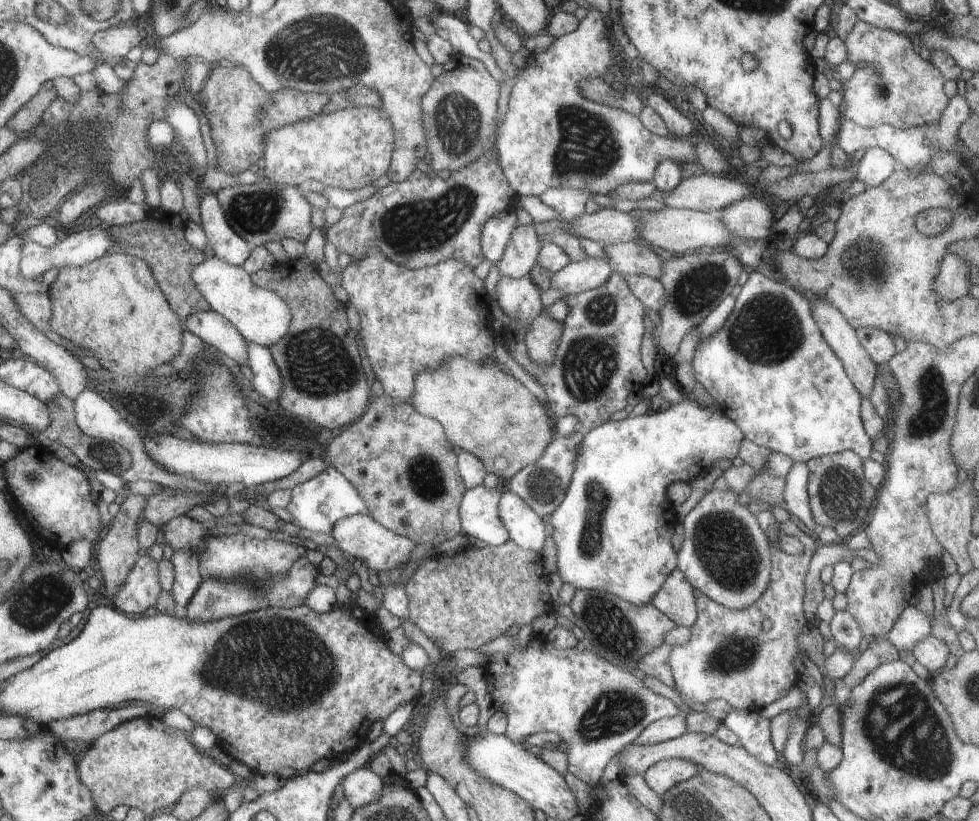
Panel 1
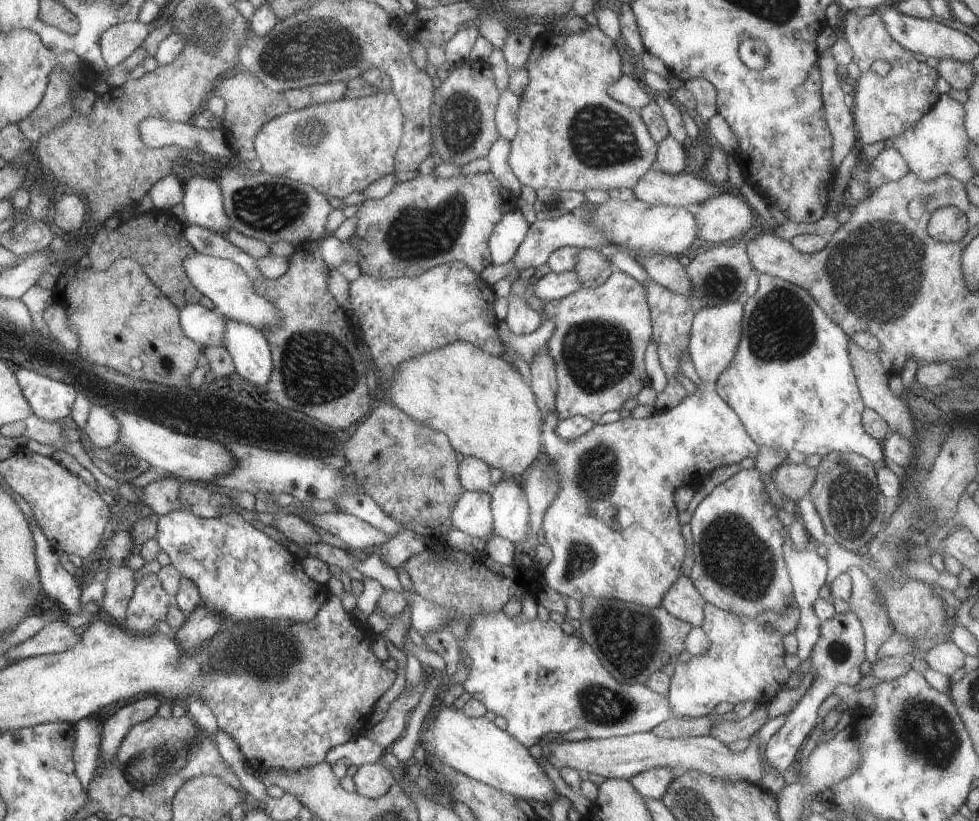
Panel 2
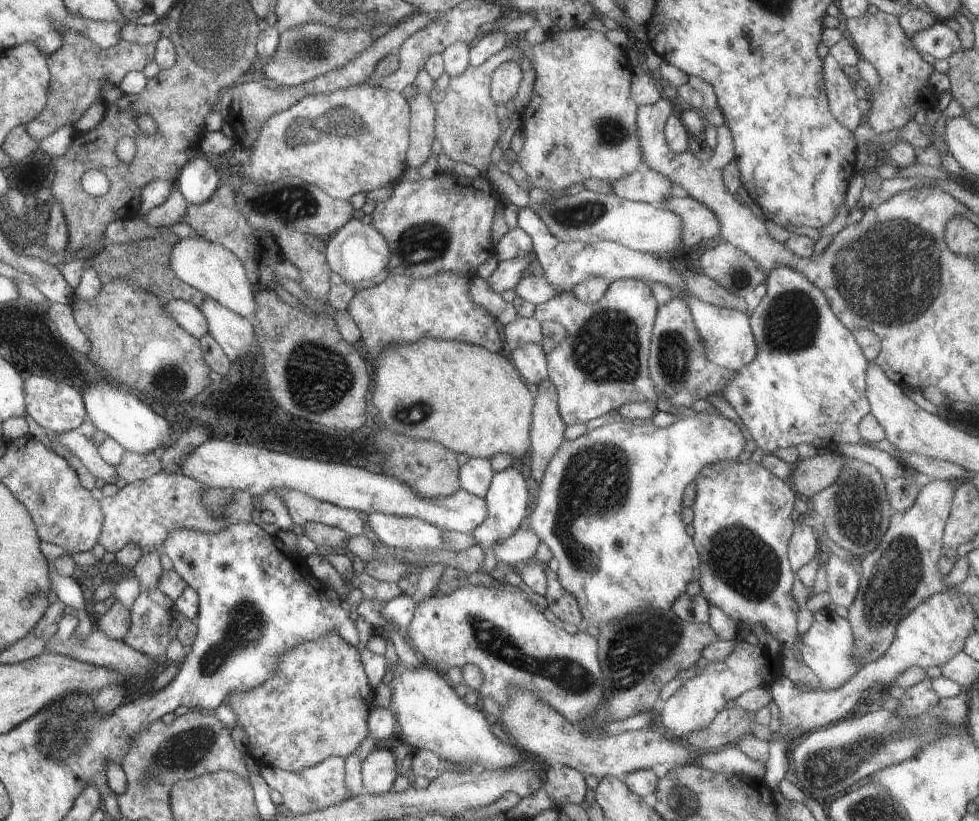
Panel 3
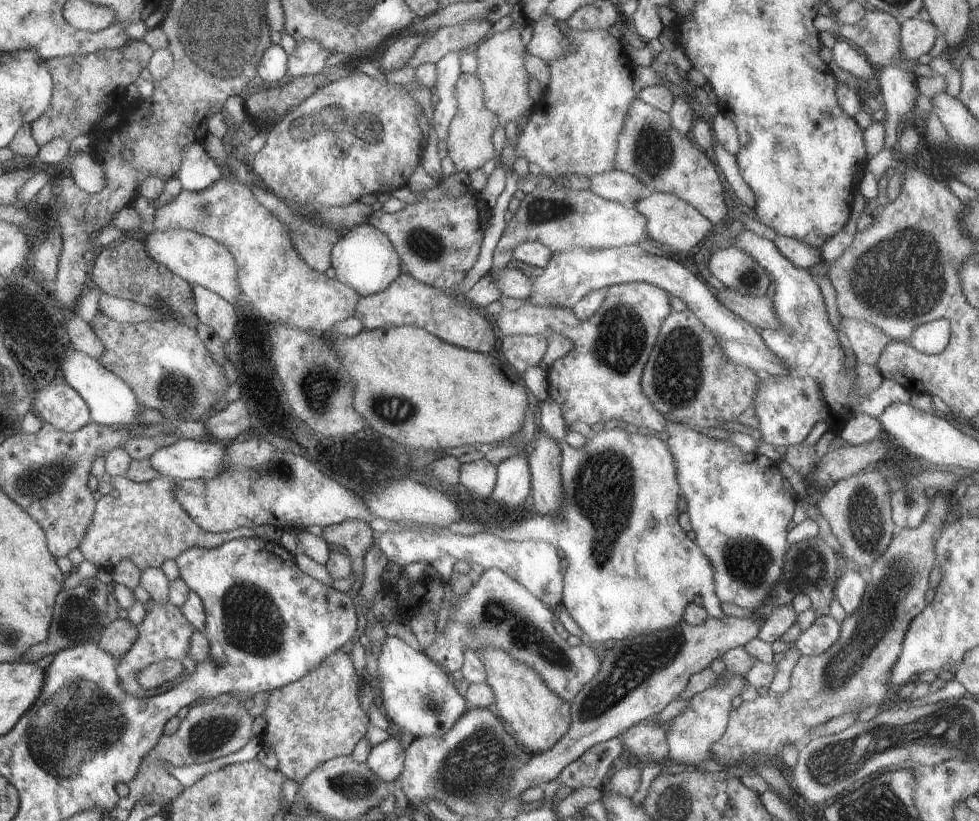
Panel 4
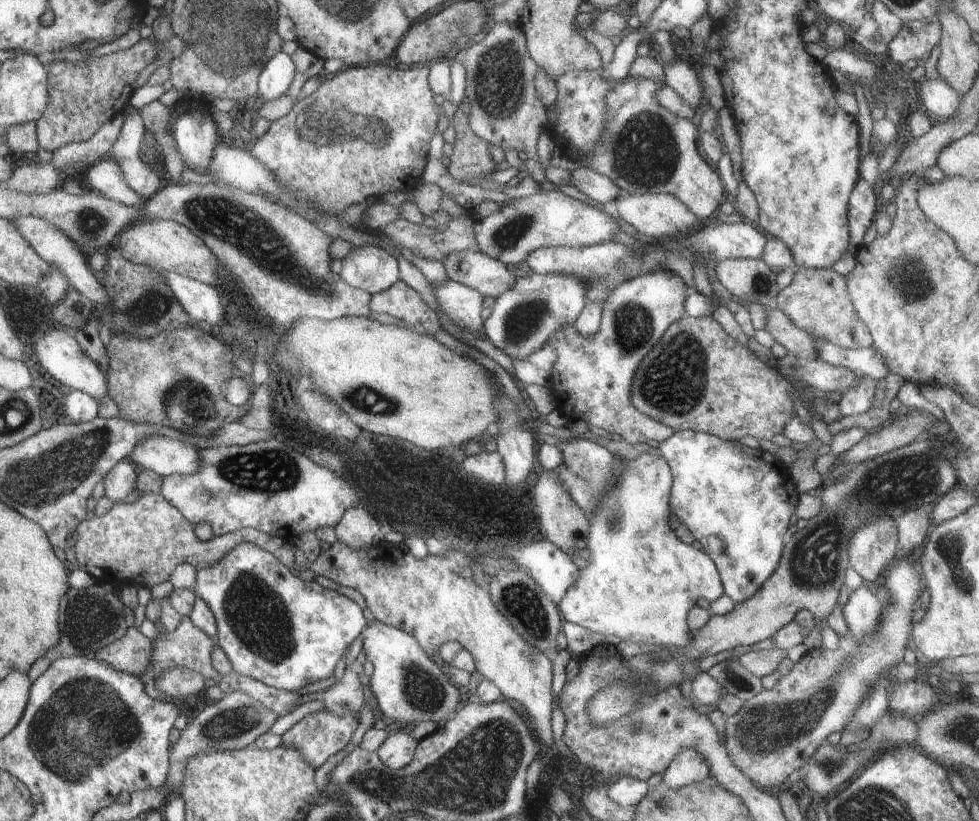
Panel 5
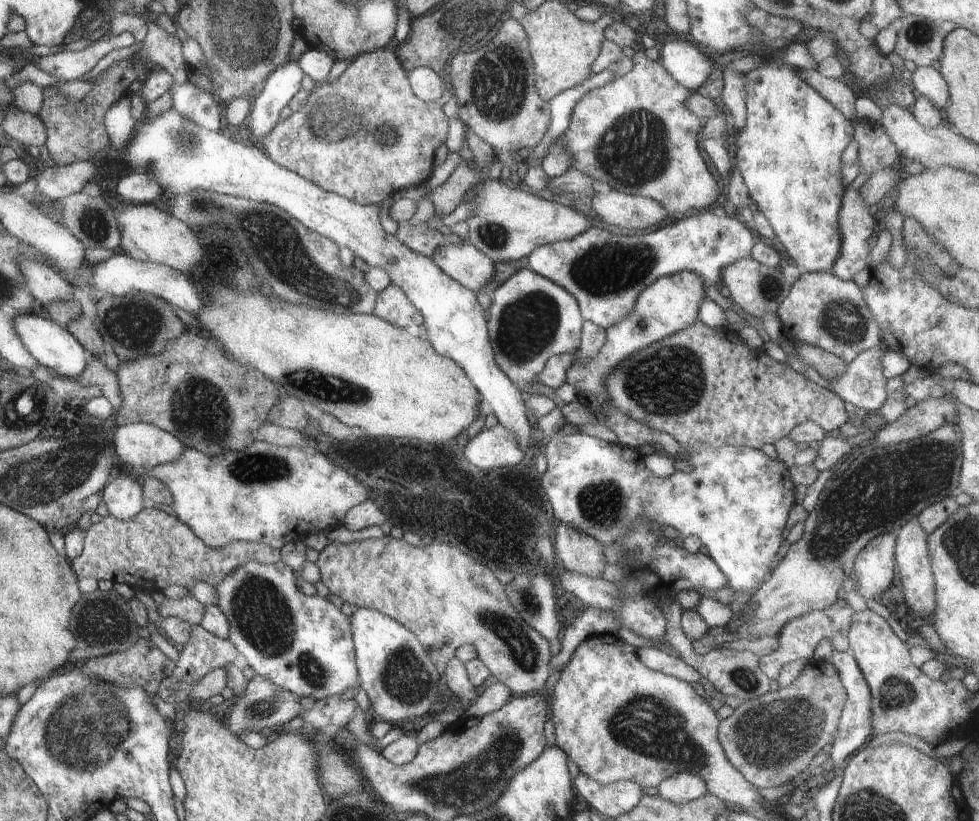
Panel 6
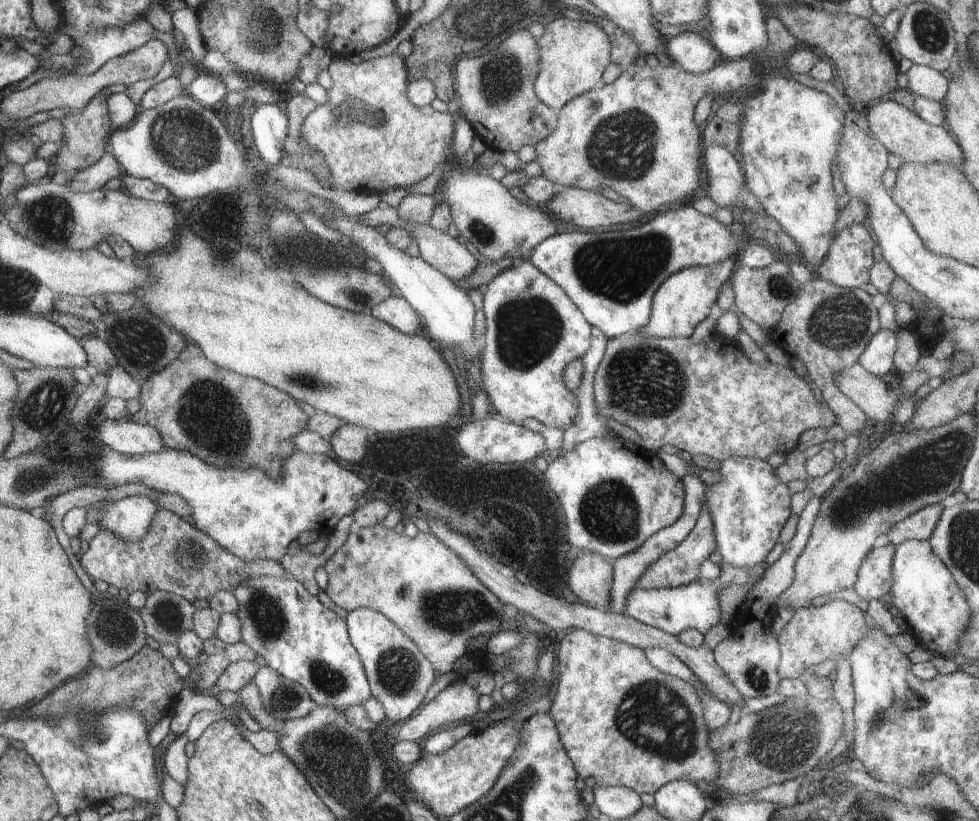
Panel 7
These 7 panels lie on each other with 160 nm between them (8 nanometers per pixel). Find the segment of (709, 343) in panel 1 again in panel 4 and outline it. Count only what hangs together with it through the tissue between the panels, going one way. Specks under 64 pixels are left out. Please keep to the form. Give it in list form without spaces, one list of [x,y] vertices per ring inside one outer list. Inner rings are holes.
[[[743,231],[732,240],[732,246],[747,252],[770,275],[776,285],[776,293],[773,297],[775,313],[778,315],[781,326],[774,329],[762,329],[761,337],[765,345],[787,366],[786,375],[768,375],[760,379],[755,395],[755,413],[759,418],[759,430],[764,436],[765,442],[779,445],[797,445],[804,443],[812,428],[819,420],[826,420],[829,429],[834,433],[840,432],[845,422],[857,414],[879,417],[887,406],[893,402],[909,404],[911,394],[908,389],[898,383],[885,380],[872,394],[865,399],[859,399],[855,403],[851,400],[855,375],[855,366],[848,372],[844,372],[845,353],[838,340],[838,332],[828,319],[828,312],[824,304],[824,298],[820,292],[820,286],[814,275],[807,269],[798,268],[787,258],[784,258],[776,248],[773,241],[766,240],[755,235],[752,231]]]

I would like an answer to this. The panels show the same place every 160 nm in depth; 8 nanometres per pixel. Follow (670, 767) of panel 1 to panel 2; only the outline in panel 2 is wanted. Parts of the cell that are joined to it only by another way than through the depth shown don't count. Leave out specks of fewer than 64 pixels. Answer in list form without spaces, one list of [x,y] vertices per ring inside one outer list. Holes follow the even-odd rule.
[[[661,767],[636,774],[629,782],[644,799],[661,800],[674,778],[676,778],[674,770]]]

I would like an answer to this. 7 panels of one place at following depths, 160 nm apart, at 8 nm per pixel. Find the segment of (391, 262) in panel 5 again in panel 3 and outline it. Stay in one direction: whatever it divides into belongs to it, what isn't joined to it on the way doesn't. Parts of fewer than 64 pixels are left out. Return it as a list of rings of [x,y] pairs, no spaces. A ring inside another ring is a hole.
[[[350,219],[334,235],[326,239],[326,260],[332,272],[340,274],[347,285],[355,291],[367,289],[389,277],[389,244],[371,224],[364,224],[360,219]]]

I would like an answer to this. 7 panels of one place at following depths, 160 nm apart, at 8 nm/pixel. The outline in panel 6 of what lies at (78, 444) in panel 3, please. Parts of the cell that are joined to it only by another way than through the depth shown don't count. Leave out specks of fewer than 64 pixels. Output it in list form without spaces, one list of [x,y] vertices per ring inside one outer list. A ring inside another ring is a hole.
[[[145,508],[132,520],[121,520],[103,517],[98,524],[92,524],[86,536],[82,554],[73,558],[74,570],[80,576],[94,577],[96,580],[111,580],[113,583],[120,582],[128,584],[132,589],[150,593],[156,590],[164,590],[172,584],[184,586],[191,589],[196,583],[208,583],[215,587],[226,578],[227,574],[234,573],[238,566],[245,565],[246,562],[279,564],[283,555],[281,550],[265,546],[258,542],[245,542],[244,540],[234,540],[229,546],[223,549],[208,547],[194,532],[182,523],[179,517],[170,516],[155,508]]]

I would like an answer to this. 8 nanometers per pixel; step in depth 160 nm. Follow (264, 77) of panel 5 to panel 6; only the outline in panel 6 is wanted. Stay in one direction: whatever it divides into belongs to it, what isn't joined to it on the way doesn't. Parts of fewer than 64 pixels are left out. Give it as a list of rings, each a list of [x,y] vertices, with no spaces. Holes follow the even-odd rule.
[[[289,61],[278,66],[273,74],[270,74],[262,90],[261,97],[253,101],[248,122],[250,122],[250,136],[257,145],[262,145],[268,132],[281,122],[280,113],[286,107],[298,90],[301,90],[301,82],[304,72],[297,62]]]

